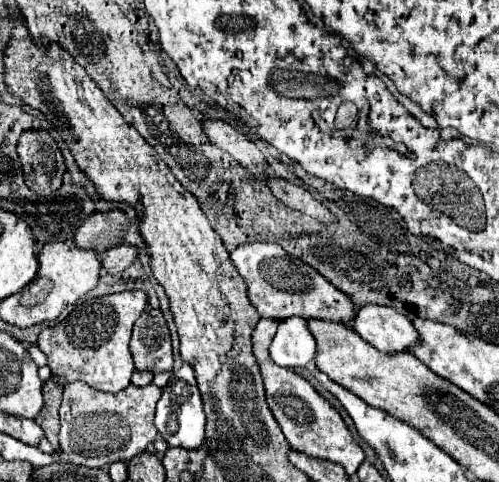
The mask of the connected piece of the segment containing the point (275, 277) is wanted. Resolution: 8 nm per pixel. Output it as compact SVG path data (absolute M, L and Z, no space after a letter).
M244 243L230 251L230 261L234 263L236 271L244 279L248 287L248 299L252 307L260 313L260 317L270 317L276 321L288 319L292 315L300 315L304 319L324 319L336 323L354 321L356 307L352 305L350 297L330 285L318 271L310 265L302 263L300 259L290 257L282 247L276 243Z

